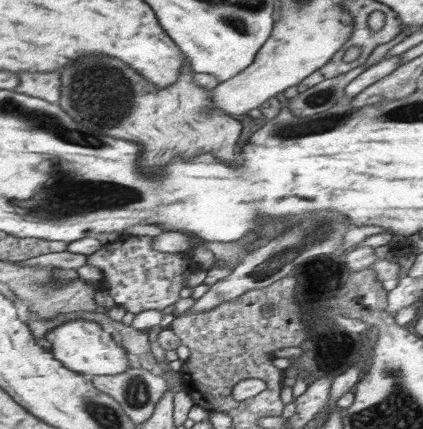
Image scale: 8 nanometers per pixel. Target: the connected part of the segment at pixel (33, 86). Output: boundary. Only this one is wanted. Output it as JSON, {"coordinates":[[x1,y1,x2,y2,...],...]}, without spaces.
{"coordinates":[[21,73,23,83,16,89,18,92,31,97,39,97,40,99,47,99,51,103,61,99,61,73]]}

